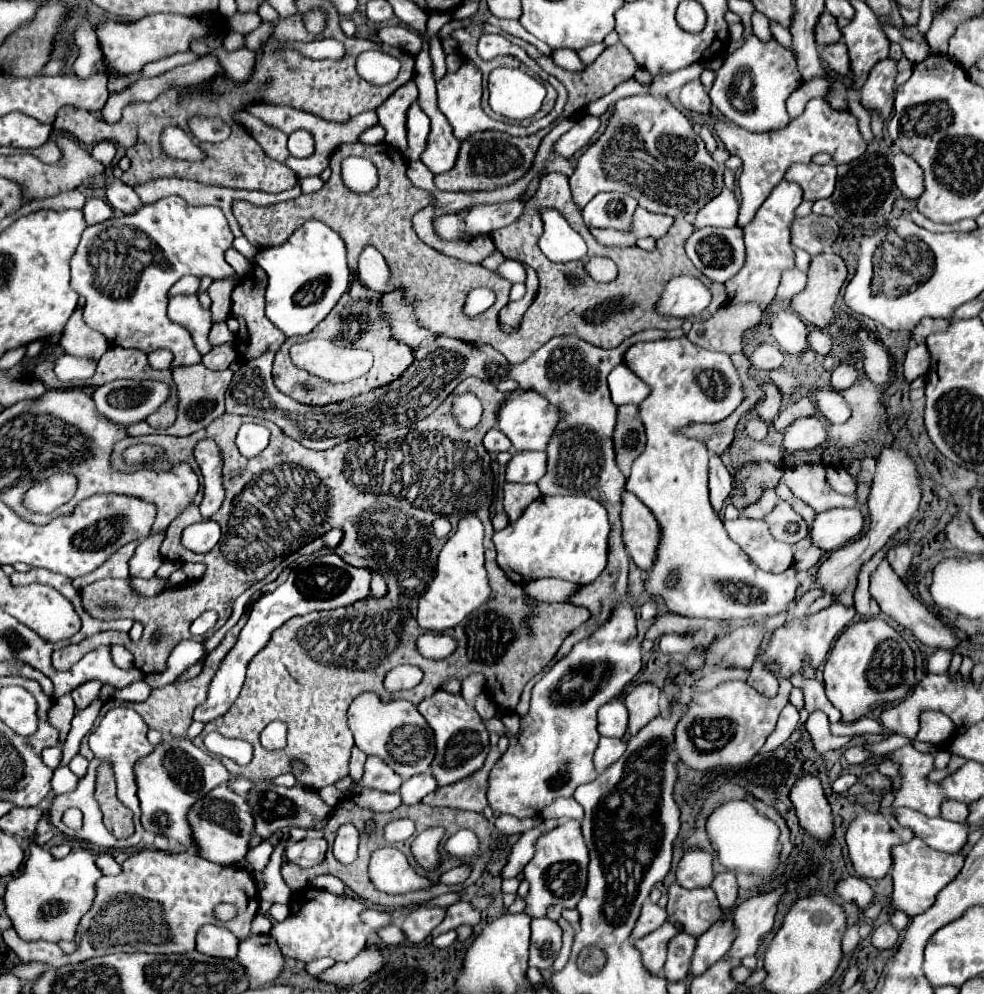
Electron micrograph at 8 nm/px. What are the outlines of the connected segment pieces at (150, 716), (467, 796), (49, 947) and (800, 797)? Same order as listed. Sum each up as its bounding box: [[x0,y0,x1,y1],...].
[[130,615,248,735],[422,749,500,813],[2,849,258,967],[790,773,832,841]]

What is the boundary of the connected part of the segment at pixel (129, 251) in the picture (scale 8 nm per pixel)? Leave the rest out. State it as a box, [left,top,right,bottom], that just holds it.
[70,197,234,369]

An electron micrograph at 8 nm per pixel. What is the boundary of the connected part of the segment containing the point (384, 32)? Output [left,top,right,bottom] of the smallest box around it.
[378,25,422,55]

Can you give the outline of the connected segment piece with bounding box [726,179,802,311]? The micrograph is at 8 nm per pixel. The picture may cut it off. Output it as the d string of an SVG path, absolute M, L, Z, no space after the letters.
M780 181L776 189L770 193L770 197L762 203L756 217L750 225L744 229L744 243L746 243L746 263L744 267L726 281L726 291L730 293L732 303L744 303L744 301L760 301L762 311L766 311L768 303L776 295L776 287L780 283L780 273L784 269L794 267L794 251L790 243L790 221L794 219L794 209L802 203L802 189L798 183L792 181Z

